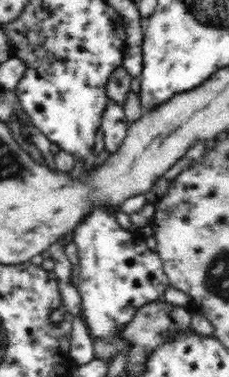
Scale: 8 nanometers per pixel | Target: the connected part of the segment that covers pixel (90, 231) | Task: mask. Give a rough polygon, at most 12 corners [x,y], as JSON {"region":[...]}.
{"region":[[98,206],[74,230],[82,315],[114,338],[170,288],[159,254]]}

